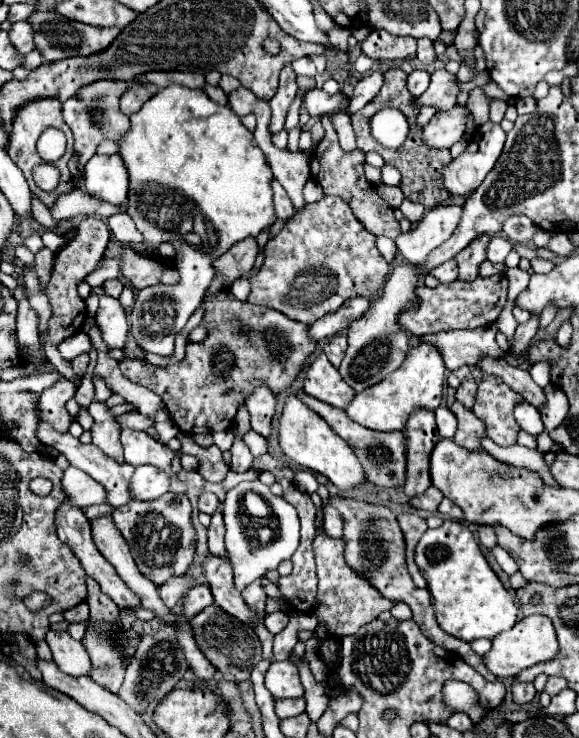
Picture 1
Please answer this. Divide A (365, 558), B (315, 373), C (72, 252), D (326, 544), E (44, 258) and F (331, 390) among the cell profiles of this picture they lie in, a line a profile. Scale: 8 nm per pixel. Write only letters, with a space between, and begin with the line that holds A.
A
B F
C
D
E

